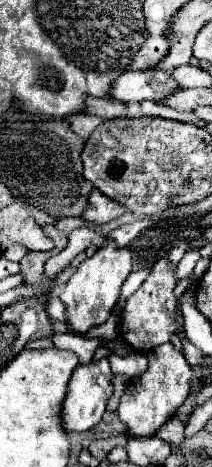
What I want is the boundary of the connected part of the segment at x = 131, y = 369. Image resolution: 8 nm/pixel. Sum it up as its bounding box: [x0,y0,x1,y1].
[109,353,147,377]

